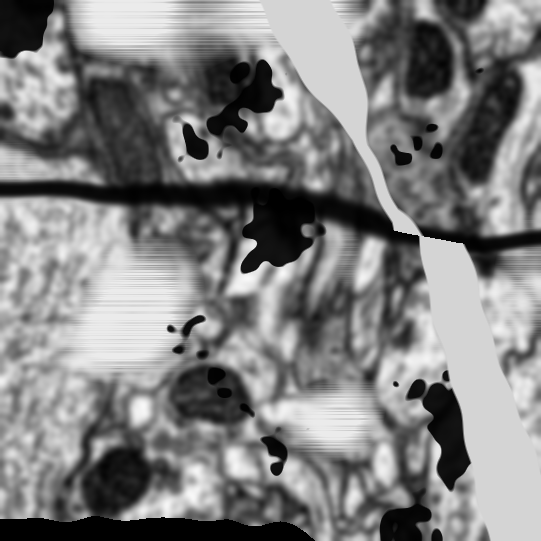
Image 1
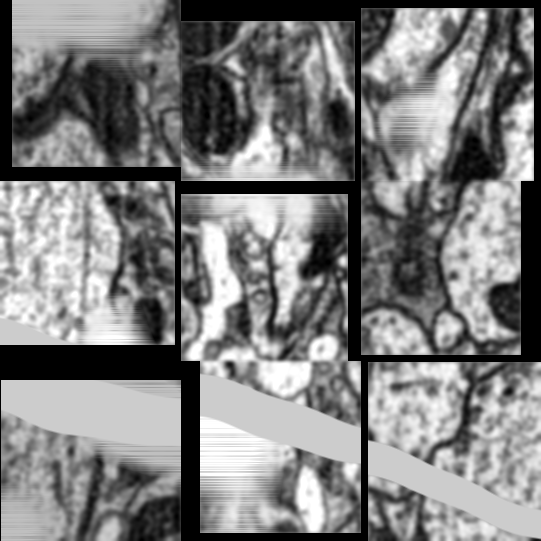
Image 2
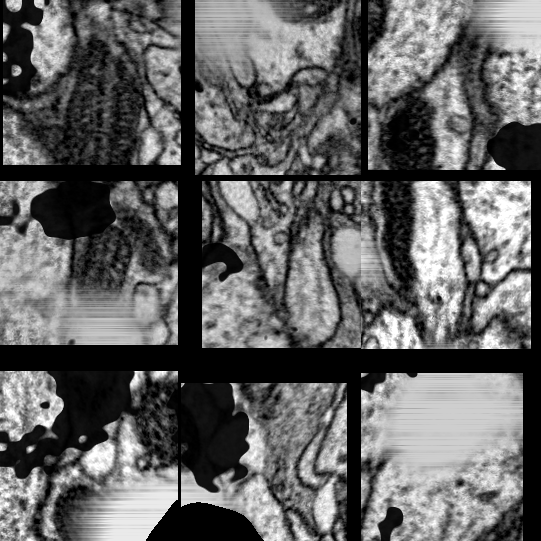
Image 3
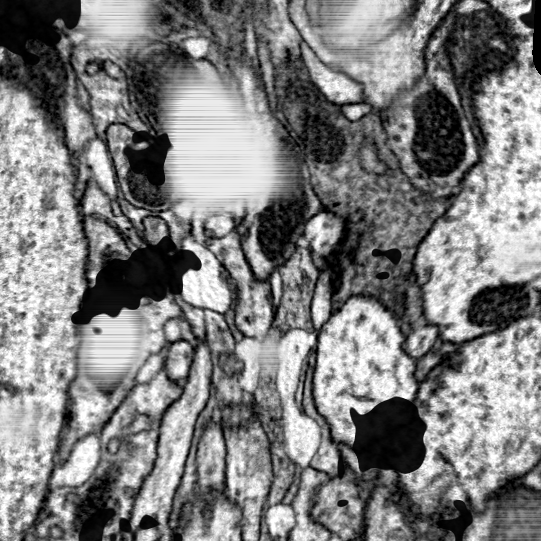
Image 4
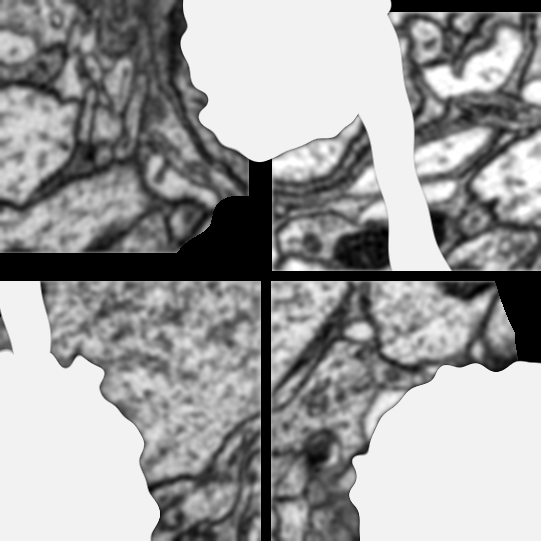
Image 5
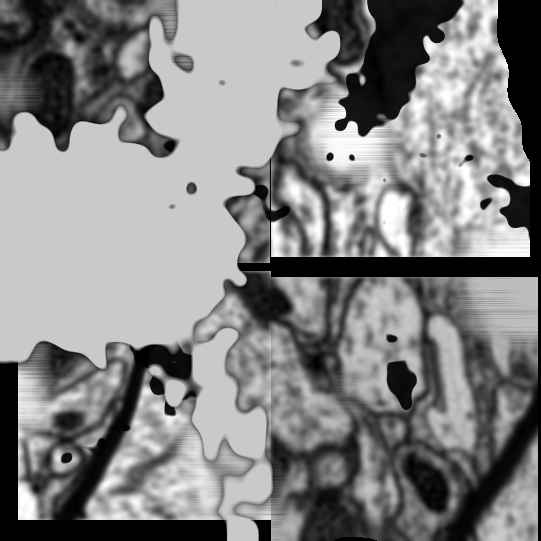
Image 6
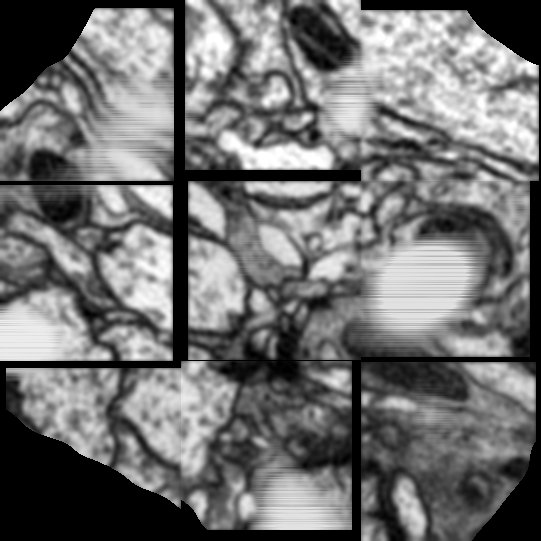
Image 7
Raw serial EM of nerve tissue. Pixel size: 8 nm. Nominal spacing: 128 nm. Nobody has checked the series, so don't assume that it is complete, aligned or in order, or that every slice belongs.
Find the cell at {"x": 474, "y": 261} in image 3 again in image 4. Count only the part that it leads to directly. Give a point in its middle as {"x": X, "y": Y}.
{"x": 429, "y": 362}

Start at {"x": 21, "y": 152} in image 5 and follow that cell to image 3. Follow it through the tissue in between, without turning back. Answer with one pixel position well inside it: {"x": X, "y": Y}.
{"x": 365, "y": 425}

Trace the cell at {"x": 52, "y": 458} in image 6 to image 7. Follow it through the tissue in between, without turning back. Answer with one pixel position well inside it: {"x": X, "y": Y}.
{"x": 392, "y": 174}

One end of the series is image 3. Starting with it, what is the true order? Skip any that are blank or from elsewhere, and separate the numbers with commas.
3, 1, 2, 4, 6, 7, 5

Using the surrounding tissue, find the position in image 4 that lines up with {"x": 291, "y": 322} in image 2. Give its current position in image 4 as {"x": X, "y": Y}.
{"x": 265, "y": 307}

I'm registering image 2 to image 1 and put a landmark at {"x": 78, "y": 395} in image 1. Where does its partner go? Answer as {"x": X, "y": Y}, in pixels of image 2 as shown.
{"x": 54, "y": 530}

